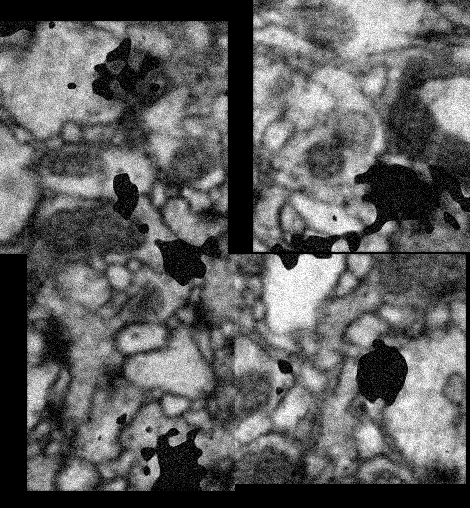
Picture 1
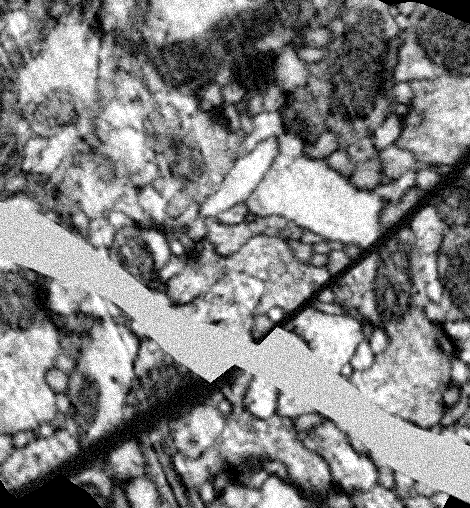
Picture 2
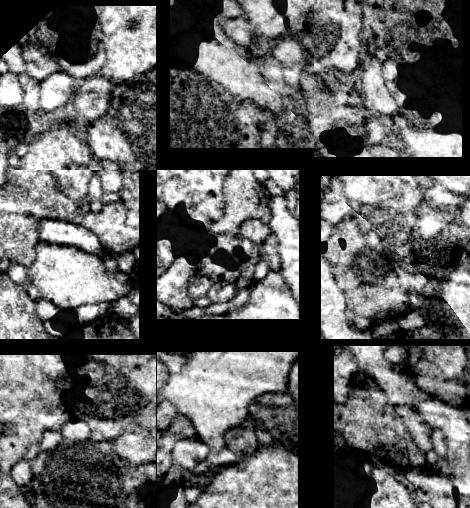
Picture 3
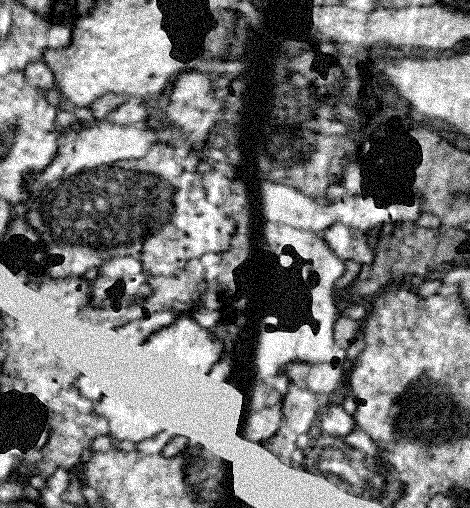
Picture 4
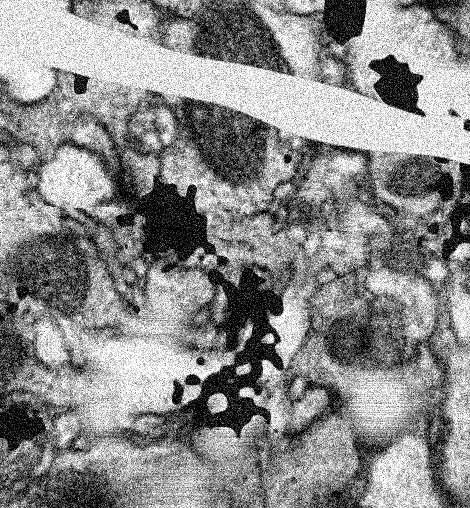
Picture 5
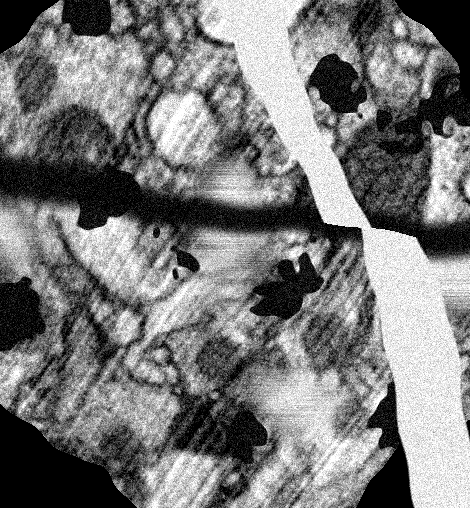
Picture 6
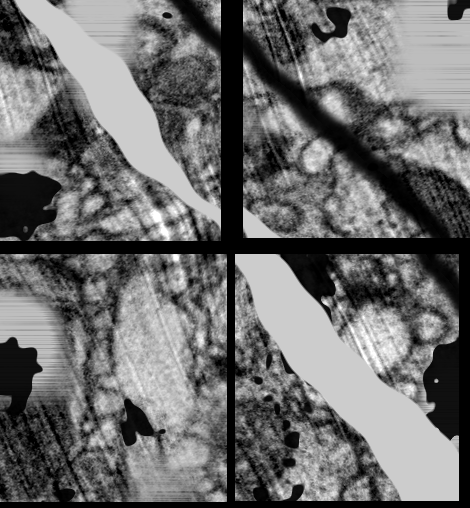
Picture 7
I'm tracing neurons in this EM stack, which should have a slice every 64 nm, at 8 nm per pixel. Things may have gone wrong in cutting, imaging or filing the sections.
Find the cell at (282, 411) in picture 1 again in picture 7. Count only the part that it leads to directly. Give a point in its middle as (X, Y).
(192, 454)

